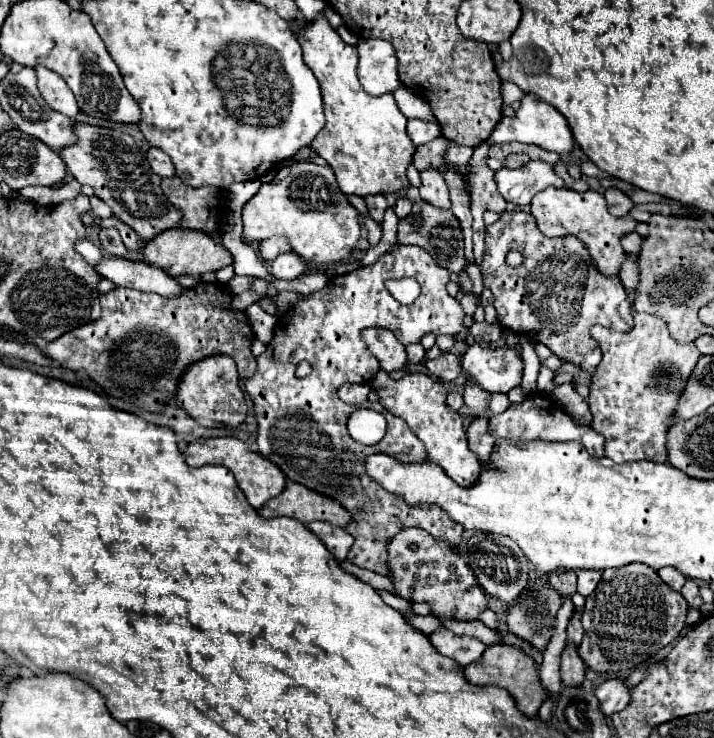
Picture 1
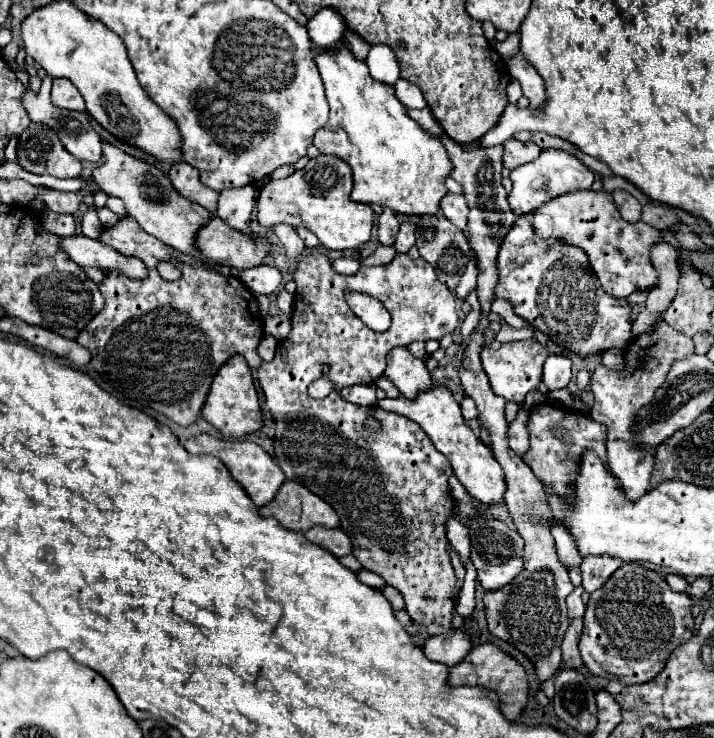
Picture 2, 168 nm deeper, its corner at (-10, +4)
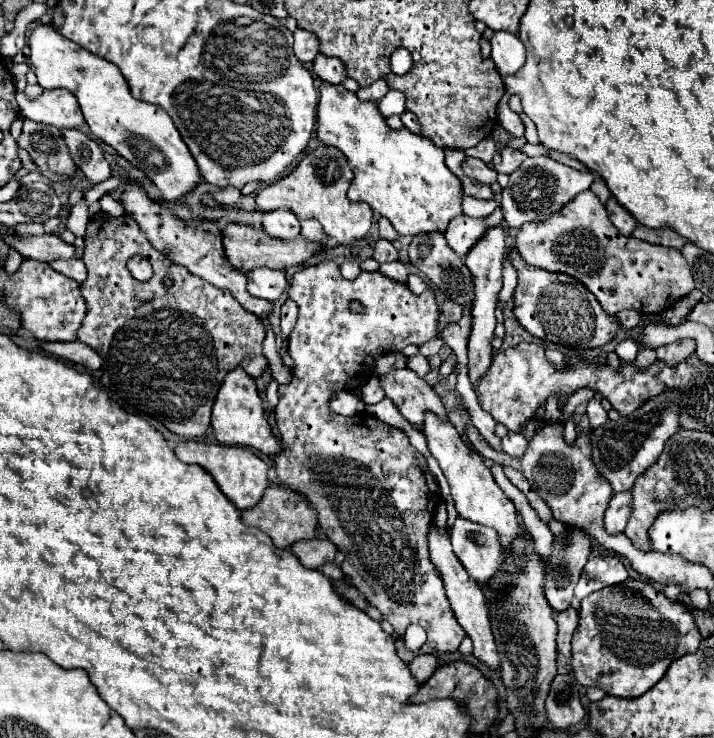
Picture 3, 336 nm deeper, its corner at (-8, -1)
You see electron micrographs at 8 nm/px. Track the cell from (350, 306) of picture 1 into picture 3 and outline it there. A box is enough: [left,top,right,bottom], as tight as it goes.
[274,260,466,662]

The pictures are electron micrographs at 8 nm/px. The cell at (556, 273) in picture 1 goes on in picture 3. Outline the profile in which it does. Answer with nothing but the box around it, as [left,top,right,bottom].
[506,246,620,348]

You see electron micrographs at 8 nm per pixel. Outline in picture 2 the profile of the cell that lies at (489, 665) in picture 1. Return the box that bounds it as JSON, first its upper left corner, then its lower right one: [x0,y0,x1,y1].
[448,643,528,721]

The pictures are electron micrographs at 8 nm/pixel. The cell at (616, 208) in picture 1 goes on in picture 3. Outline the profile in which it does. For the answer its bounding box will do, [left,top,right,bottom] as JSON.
[606,198,638,236]

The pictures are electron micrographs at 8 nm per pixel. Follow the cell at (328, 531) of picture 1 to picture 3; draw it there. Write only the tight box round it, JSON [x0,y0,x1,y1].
[290,538,338,568]

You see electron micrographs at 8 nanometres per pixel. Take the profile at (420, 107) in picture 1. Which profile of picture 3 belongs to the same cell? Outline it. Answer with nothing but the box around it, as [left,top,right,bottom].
[380,90,406,116]

